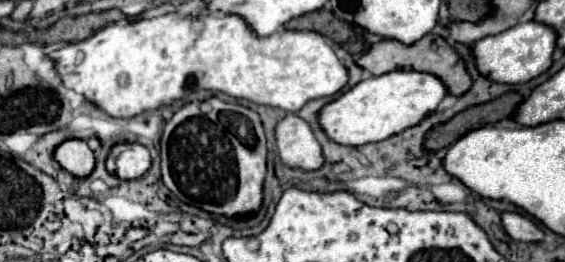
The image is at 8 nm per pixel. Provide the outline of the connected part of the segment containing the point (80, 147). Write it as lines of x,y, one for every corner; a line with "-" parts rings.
66,140
56,148
56,162
76,178
86,178
94,170
94,152
84,140

